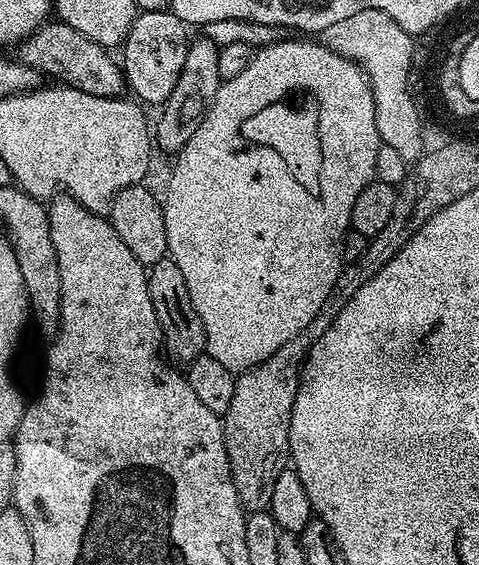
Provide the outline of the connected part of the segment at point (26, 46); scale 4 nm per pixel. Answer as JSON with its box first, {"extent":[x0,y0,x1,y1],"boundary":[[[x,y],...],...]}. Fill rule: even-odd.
{"extent":[18,19,126,97],"boundary":[[[52,19],[41,25],[28,38],[20,42],[18,52],[20,52],[18,60],[21,64],[34,67],[45,78],[52,77],[48,79],[51,79],[53,82],[68,85],[71,89],[77,89],[78,91],[86,91],[86,95],[118,97],[125,92],[126,82],[121,62],[117,58],[115,61],[108,54],[111,52],[105,46],[94,43],[94,39],[82,35],[82,31],[74,31],[74,27],[70,27],[62,20]]]}

